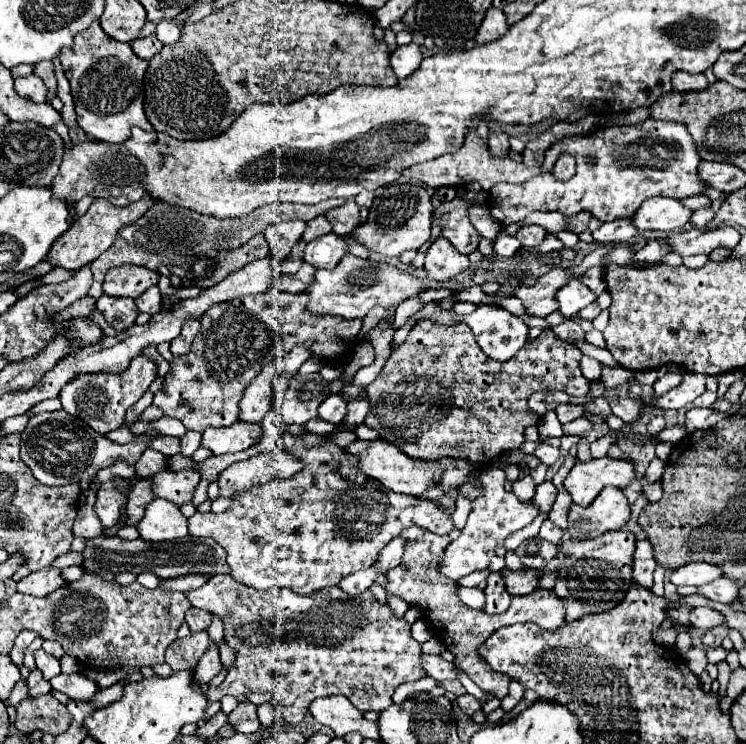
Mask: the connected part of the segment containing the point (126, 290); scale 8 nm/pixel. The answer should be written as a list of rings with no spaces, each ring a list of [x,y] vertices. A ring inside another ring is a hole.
[[[122,265],[114,267],[106,273],[104,279],[104,293],[112,297],[138,297],[142,295],[148,287],[156,285],[160,275],[156,271],[150,271],[146,267],[138,265]]]

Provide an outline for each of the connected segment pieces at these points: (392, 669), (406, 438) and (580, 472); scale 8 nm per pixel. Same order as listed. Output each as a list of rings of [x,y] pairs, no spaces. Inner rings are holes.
[[[212,575],[202,587],[198,587],[198,589],[194,589],[194,591],[188,591],[188,599],[190,599],[192,607],[210,611],[212,615],[216,615],[216,617],[222,619],[222,623],[224,623],[224,641],[226,641],[226,643],[234,649],[234,653],[236,653],[236,659],[234,659],[232,667],[228,669],[224,681],[222,681],[218,687],[210,687],[210,689],[206,691],[206,697],[212,699],[212,701],[220,701],[224,695],[234,695],[234,697],[238,697],[238,695],[246,695],[246,693],[250,693],[250,691],[256,691],[256,693],[266,693],[266,691],[270,691],[270,693],[274,693],[274,703],[280,705],[280,711],[282,711],[282,717],[284,717],[286,725],[298,725],[298,723],[302,723],[302,719],[304,719],[306,713],[308,713],[310,701],[314,701],[314,699],[318,699],[318,697],[338,695],[338,693],[342,693],[344,697],[348,697],[348,701],[350,701],[360,713],[366,713],[366,711],[384,711],[384,709],[388,709],[388,707],[392,705],[392,695],[394,695],[394,691],[396,691],[398,685],[402,685],[402,683],[406,683],[406,681],[418,681],[418,679],[422,679],[422,677],[426,675],[424,669],[420,667],[420,661],[422,661],[422,659],[420,659],[420,653],[422,653],[422,651],[420,651],[420,643],[414,641],[414,637],[410,635],[408,623],[406,623],[404,619],[396,619],[394,615],[390,615],[390,607],[388,607],[388,605],[380,605],[380,603],[374,599],[374,595],[372,595],[370,591],[364,591],[362,595],[358,595],[358,597],[354,597],[354,599],[348,597],[348,595],[344,595],[338,587],[326,587],[326,589],[322,589],[322,591],[318,591],[318,593],[312,593],[312,595],[298,595],[298,593],[294,593],[294,591],[290,591],[290,589],[284,589],[284,587],[272,587],[272,589],[266,589],[266,591],[258,591],[258,589],[246,587],[246,585],[238,583],[238,581],[234,581],[230,575]]]
[[[418,321],[418,323],[412,327],[412,331],[408,333],[406,341],[400,345],[400,349],[394,351],[394,353],[390,355],[390,359],[388,359],[388,363],[384,365],[384,369],[380,371],[380,375],[366,387],[366,397],[368,397],[368,401],[370,401],[370,413],[366,415],[364,423],[366,423],[368,427],[372,427],[372,429],[380,435],[380,439],[384,439],[384,441],[396,445],[396,447],[398,447],[402,453],[406,453],[408,457],[422,459],[422,461],[440,461],[440,459],[444,459],[444,457],[450,457],[450,459],[464,459],[464,461],[468,461],[470,465],[474,465],[476,469],[484,469],[484,467],[488,467],[488,463],[492,463],[498,455],[508,453],[508,451],[512,451],[512,449],[518,449],[518,445],[524,441],[524,429],[526,429],[528,425],[536,425],[536,423],[538,423],[538,415],[534,415],[534,413],[528,411],[528,397],[530,397],[532,393],[536,393],[536,391],[540,391],[540,389],[562,389],[562,391],[566,391],[566,393],[570,393],[570,395],[576,395],[576,397],[582,397],[582,395],[588,393],[590,383],[588,383],[588,379],[582,375],[582,371],[580,371],[580,357],[582,357],[580,349],[576,349],[574,345],[570,345],[570,343],[558,339],[558,337],[554,335],[554,331],[542,331],[542,335],[540,335],[538,339],[534,339],[532,343],[526,343],[512,359],[508,359],[508,361],[504,361],[504,363],[498,363],[498,361],[488,359],[488,357],[482,353],[482,349],[478,347],[478,343],[476,343],[476,339],[474,339],[472,329],[470,329],[466,323],[458,323],[458,325],[452,325],[452,327],[442,327],[442,325],[436,325],[436,323],[432,323],[432,321]]]
[[[590,459],[586,463],[576,461],[568,477],[564,479],[564,487],[570,493],[576,505],[588,507],[598,493],[606,487],[628,487],[634,479],[634,463],[632,461],[616,461],[616,459]]]

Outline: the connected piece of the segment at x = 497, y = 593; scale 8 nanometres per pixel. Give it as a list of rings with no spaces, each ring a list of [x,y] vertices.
[[[490,573],[490,575],[488,575],[488,585],[486,585],[484,593],[486,593],[486,603],[484,603],[484,607],[482,607],[484,613],[496,615],[496,613],[504,613],[504,611],[508,609],[512,597],[510,597],[510,593],[506,591],[500,573]]]

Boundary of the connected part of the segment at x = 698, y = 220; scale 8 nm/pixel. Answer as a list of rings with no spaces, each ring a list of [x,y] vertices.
[[[702,207],[702,209],[696,209],[692,213],[692,223],[694,223],[696,229],[702,229],[710,221],[710,217],[714,217],[714,211],[710,207]]]

